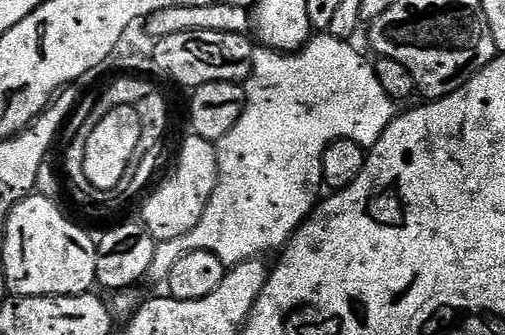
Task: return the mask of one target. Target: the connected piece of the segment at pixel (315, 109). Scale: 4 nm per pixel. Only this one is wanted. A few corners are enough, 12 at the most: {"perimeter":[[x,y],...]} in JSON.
{"perimeter":[[311,35],[255,47],[200,222],[148,273],[285,248],[322,155],[394,121],[369,59]]}

